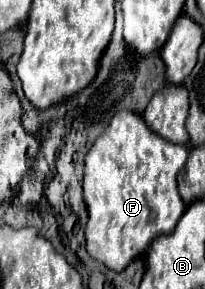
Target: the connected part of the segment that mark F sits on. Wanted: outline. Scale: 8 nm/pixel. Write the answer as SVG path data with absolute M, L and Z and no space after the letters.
M116 113L112 125L96 139L84 161L84 201L88 207L86 223L86 249L88 253L104 263L112 271L122 271L134 257L142 255L154 237L172 233L176 221L182 217L186 205L176 189L176 173L188 159L188 145L176 145L164 141L152 133L136 113Z

